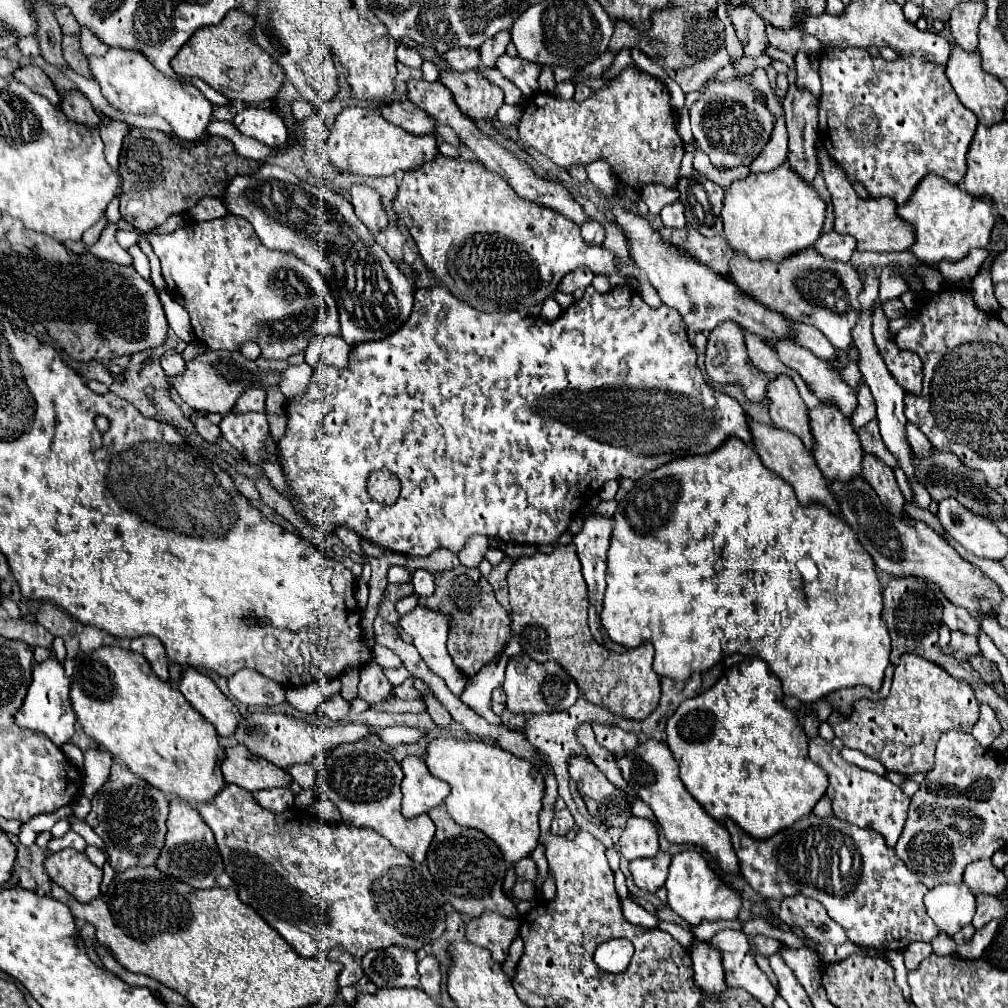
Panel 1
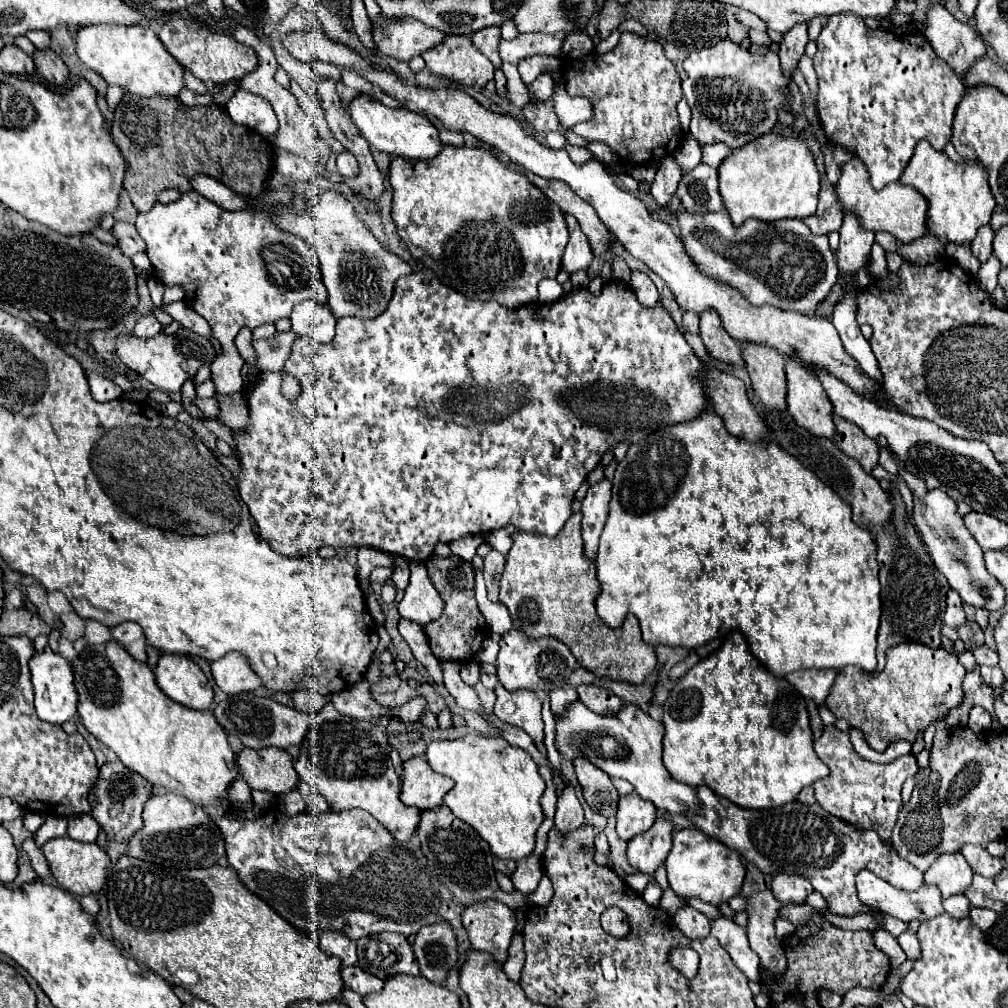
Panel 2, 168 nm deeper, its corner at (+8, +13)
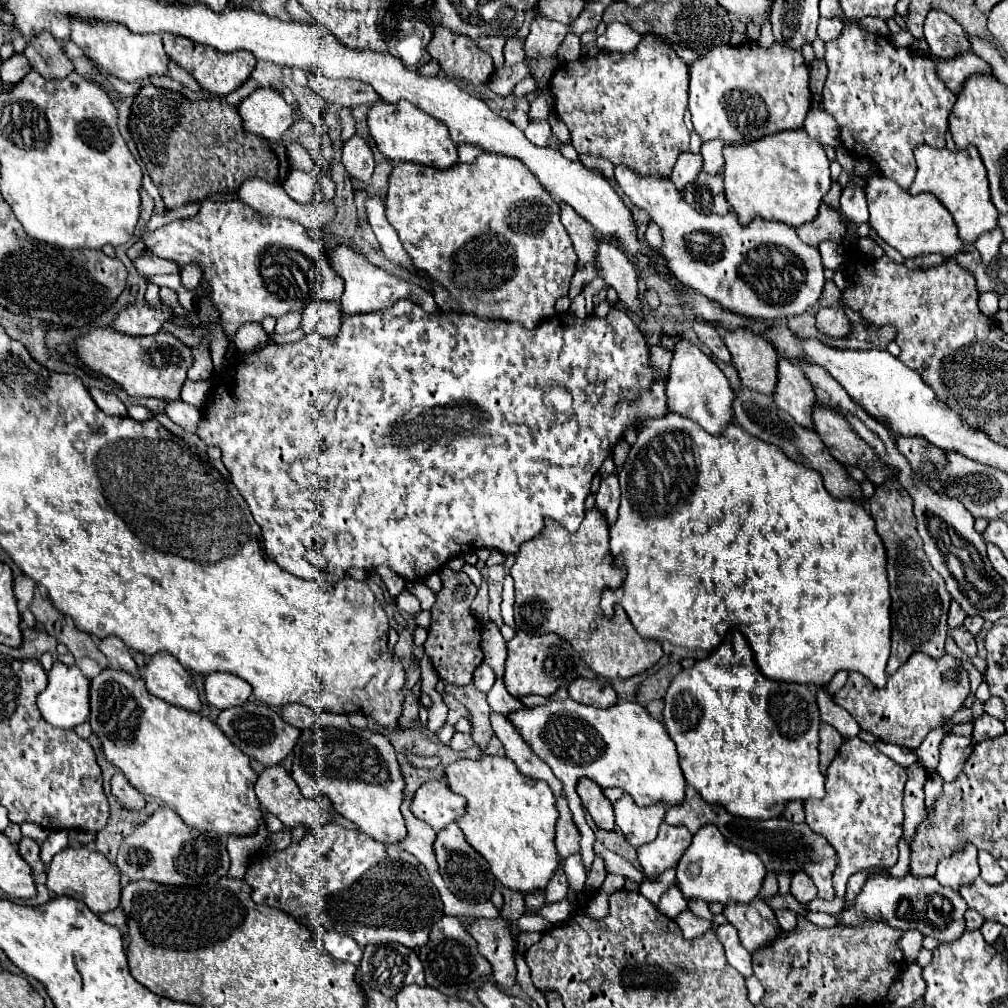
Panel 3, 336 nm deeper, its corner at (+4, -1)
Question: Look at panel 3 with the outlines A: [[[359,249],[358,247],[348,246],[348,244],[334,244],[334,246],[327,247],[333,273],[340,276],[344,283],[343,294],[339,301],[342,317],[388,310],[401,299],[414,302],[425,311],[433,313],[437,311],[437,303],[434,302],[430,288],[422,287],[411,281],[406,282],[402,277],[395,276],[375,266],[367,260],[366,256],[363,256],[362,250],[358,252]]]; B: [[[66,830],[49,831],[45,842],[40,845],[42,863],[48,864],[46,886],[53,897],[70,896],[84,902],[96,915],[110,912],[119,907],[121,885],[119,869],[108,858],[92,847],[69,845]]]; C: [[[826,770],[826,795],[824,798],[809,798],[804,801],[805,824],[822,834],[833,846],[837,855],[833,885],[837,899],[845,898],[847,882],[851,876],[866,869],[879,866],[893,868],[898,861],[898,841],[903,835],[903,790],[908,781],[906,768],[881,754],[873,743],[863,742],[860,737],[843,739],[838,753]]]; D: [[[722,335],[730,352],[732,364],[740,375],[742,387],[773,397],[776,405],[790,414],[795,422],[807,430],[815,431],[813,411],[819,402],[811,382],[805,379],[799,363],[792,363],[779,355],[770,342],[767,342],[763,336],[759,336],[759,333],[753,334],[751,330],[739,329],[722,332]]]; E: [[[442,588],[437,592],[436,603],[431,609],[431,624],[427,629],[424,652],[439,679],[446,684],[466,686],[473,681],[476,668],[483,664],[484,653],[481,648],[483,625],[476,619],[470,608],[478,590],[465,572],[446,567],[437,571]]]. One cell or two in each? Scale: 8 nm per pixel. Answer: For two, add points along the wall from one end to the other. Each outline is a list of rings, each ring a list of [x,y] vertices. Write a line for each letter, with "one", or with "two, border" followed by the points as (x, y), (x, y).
A: one
B: two, border (69, 845), (58, 852), (49, 861), (49, 865)
C: one
D: two, border (779, 355), (777, 376), (773, 396)
E: one

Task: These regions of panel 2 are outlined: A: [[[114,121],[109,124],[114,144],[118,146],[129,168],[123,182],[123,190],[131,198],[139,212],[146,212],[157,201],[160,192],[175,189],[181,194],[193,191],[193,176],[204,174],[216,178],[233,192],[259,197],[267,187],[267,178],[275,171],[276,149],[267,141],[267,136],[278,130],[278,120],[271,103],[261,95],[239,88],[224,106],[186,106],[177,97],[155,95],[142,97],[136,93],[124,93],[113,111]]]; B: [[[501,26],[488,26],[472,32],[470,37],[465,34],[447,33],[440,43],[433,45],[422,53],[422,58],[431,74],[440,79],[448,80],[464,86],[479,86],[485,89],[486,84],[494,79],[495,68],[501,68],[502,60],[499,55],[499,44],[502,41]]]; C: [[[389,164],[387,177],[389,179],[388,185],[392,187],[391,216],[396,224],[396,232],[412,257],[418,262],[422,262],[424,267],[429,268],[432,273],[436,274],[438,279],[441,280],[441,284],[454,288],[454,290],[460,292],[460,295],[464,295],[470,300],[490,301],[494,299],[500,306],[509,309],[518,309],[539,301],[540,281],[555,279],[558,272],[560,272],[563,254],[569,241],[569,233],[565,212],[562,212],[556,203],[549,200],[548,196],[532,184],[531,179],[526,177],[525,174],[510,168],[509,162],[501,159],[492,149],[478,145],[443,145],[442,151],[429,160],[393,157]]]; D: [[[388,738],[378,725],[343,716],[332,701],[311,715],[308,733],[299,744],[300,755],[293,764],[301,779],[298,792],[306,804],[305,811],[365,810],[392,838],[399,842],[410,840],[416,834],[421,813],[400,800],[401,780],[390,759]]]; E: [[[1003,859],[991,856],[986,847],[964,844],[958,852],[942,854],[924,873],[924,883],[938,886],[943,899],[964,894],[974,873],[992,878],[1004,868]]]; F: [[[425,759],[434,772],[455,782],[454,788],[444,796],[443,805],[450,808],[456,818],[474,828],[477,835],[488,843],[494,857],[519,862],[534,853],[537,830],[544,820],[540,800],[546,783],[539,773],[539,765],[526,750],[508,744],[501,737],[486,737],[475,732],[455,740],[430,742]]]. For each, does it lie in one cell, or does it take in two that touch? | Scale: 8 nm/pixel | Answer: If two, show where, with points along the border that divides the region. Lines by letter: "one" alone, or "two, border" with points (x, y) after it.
A: two, border (225, 106), (227, 113), (237, 123), (250, 127), (266, 137)
B: two, border (470, 37), (473, 45), (495, 67)
C: one
D: two, border (301, 781), (303, 780), (311, 786), (325, 800), (329, 808)
E: two, border (960, 851), (967, 862), (974, 872)
F: one

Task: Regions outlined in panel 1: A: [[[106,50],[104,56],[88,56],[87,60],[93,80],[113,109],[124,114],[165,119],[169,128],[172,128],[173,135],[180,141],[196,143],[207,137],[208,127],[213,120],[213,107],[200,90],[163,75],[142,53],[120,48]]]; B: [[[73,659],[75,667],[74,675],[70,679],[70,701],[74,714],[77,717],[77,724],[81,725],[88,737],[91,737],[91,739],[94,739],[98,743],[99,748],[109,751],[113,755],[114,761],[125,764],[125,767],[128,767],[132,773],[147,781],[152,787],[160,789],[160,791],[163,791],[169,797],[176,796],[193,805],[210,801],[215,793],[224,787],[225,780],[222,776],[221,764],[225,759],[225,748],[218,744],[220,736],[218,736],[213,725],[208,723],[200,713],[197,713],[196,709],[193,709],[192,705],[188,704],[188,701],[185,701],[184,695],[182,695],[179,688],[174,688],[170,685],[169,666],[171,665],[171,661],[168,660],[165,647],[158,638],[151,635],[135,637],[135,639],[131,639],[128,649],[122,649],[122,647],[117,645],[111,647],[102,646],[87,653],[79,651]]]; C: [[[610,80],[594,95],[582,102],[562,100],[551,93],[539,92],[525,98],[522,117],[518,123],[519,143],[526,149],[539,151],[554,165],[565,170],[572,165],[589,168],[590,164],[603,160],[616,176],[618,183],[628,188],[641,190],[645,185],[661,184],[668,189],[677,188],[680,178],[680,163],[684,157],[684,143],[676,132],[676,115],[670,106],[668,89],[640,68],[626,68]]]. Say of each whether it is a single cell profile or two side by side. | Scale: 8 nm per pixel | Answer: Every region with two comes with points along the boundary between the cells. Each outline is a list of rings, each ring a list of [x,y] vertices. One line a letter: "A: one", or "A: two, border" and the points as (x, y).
A: one
B: two, border (128, 648), (138, 652), (157, 676), (162, 680), (168, 681)
C: one

